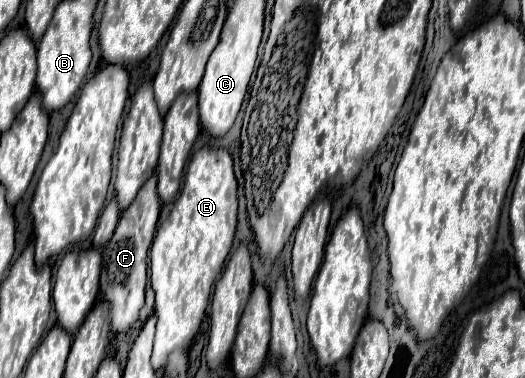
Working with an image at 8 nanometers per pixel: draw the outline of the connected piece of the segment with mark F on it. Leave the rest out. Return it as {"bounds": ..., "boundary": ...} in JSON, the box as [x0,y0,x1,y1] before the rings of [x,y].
{"bounds":[100,174,160,332],"boundary":[[[152,174],[146,180],[146,184],[138,190],[134,202],[122,212],[114,236],[104,248],[104,270],[100,278],[100,290],[104,300],[110,302],[110,318],[114,332],[126,332],[138,320],[138,312],[144,306],[146,252],[153,242],[158,214],[160,214],[160,200],[156,194],[156,174]]]}

